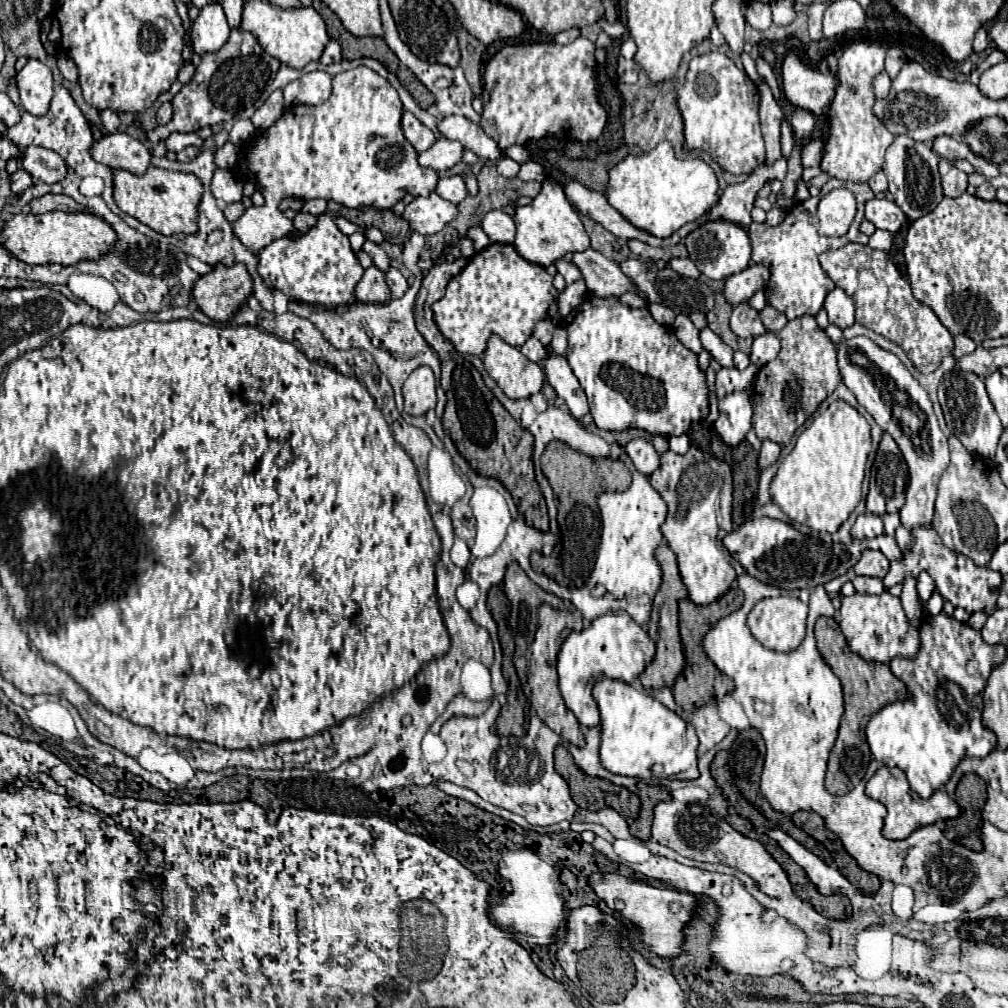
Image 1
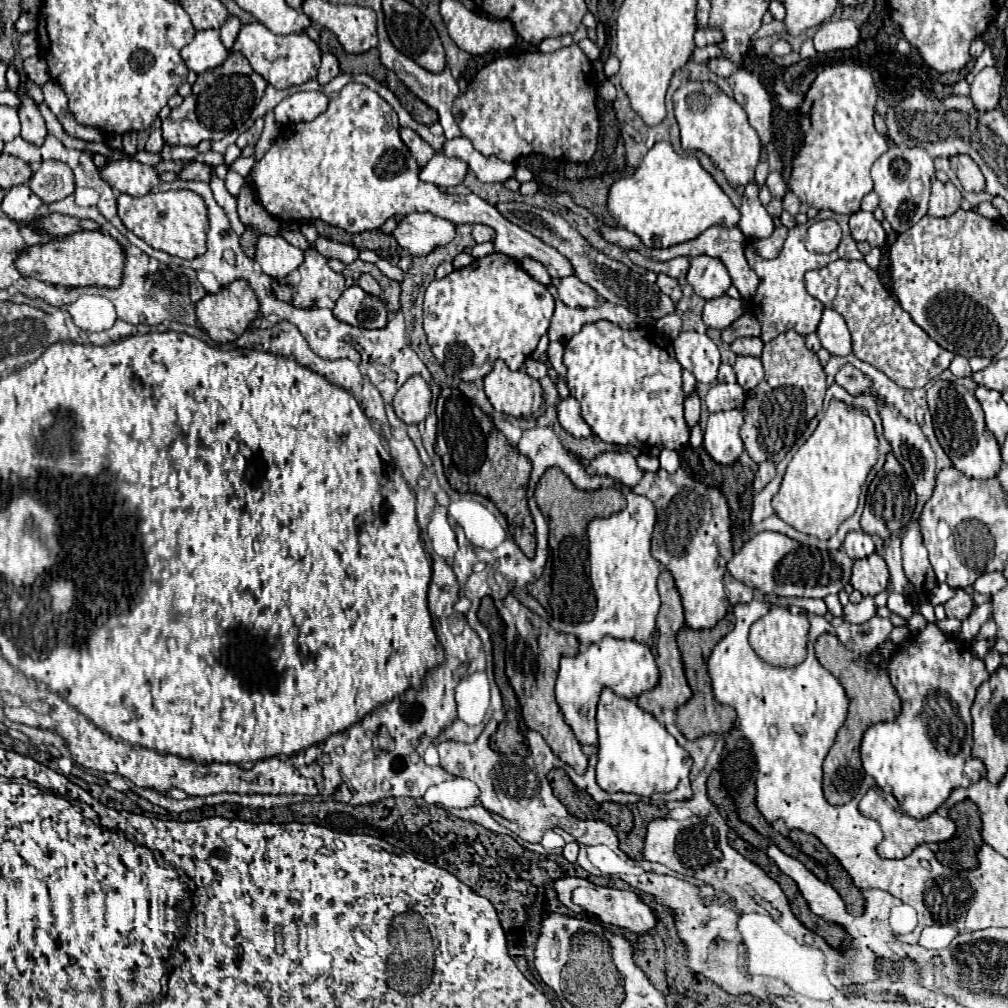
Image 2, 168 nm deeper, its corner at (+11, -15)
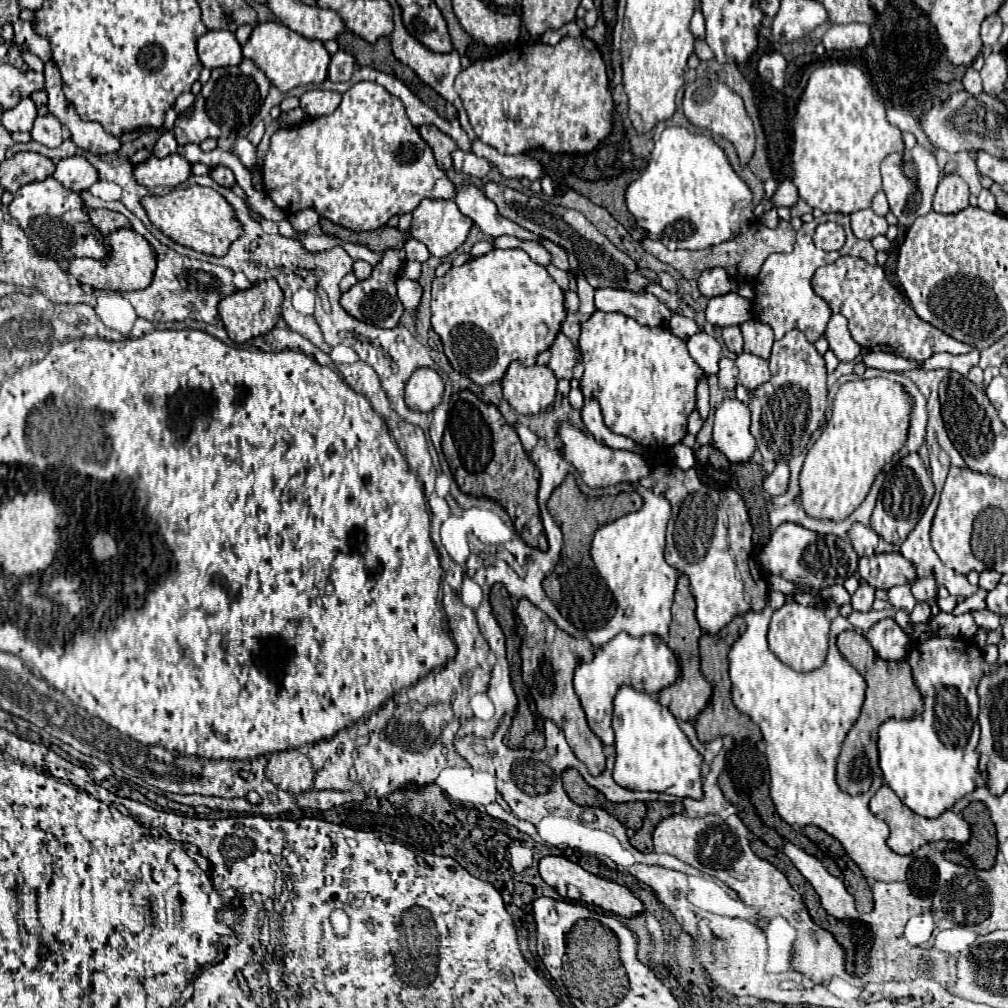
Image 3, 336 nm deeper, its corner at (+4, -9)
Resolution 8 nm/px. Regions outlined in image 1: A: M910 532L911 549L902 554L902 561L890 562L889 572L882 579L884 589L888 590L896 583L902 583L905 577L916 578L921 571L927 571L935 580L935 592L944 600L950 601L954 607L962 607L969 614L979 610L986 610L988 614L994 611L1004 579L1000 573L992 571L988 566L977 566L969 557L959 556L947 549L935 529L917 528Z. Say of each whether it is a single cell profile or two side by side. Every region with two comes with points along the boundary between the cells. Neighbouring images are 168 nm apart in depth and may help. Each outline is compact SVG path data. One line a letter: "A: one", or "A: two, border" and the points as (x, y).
A: one

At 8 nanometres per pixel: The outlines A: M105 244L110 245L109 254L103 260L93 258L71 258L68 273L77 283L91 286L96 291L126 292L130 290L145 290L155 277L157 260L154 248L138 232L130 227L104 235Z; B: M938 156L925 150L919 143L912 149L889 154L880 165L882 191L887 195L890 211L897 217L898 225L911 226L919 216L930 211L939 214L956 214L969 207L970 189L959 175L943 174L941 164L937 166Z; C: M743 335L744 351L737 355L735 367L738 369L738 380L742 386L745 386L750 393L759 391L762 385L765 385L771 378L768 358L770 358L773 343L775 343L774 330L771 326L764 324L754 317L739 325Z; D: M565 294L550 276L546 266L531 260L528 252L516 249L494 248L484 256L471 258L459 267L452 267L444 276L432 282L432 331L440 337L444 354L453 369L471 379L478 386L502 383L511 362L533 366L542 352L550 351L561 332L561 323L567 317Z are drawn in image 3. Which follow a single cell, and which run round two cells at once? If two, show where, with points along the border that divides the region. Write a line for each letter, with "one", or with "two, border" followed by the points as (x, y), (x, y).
A: one
B: two, border (943, 174), (931, 198), (932, 210)
C: two, border (743, 351), (749, 351), (767, 360)
D: one

